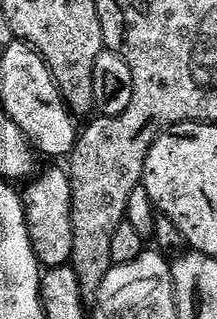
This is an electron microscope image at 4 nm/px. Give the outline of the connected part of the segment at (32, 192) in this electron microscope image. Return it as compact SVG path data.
M53 167L50 171L39 175L28 184L30 187L23 191L25 222L29 225L31 249L42 268L63 267L73 257L73 227L69 224L73 208L73 194L71 193L69 172Z

